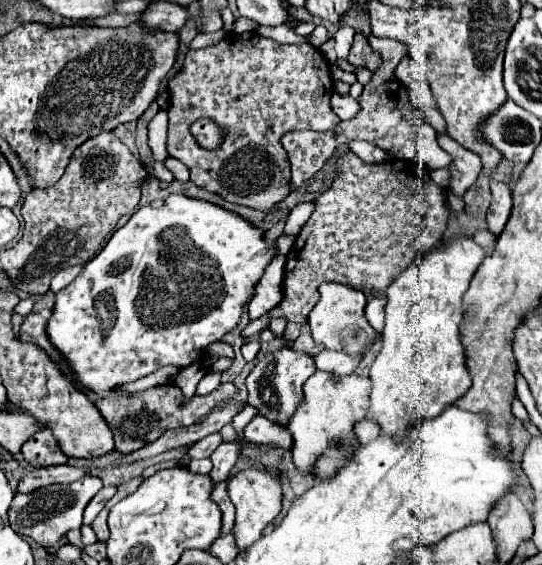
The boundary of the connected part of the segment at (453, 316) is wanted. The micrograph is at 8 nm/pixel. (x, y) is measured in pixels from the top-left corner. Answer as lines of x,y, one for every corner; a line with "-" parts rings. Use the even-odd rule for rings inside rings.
456,233
452,239
442,239
440,247
432,247
418,255
386,289
386,321
382,329
382,349
370,367
370,409
366,419
376,421
382,433
404,437
412,423
432,419
446,405
460,399
470,389
470,371
466,369
466,347
462,343
460,323
464,317
462,295
468,289
478,265
488,253
466,233

